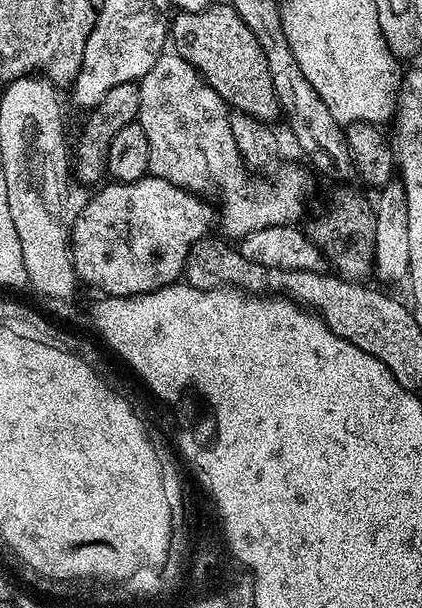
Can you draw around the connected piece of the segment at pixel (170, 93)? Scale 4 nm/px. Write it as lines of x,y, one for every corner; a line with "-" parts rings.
165,52
161,54
160,59
154,64
154,68
150,68
150,72
146,72
146,76
140,79
138,83
140,87
140,116
139,123
142,132
146,132
146,144
150,144
150,164
148,165
148,174
154,178
161,178
170,184
174,184
183,190
189,190
191,194
199,194
208,196
211,190
216,190
216,194
220,197
220,210
218,206
218,226
225,230
223,233
229,239
239,240
244,238
250,232
261,230
262,228
270,228
271,226
291,226
299,223
300,217
304,214
304,194
308,194
312,190
312,182
308,179
309,171
303,170
300,166
284,166
281,170
276,170
272,174
272,178
248,178
250,174
249,167
246,165
242,155
240,155
238,144
235,143
234,134
231,132
230,120
228,119
230,107
228,103
222,100
222,96
218,96
218,92
214,92
214,88
210,88
210,84
204,82
204,78
193,68
186,60
182,60
182,56
175,52

